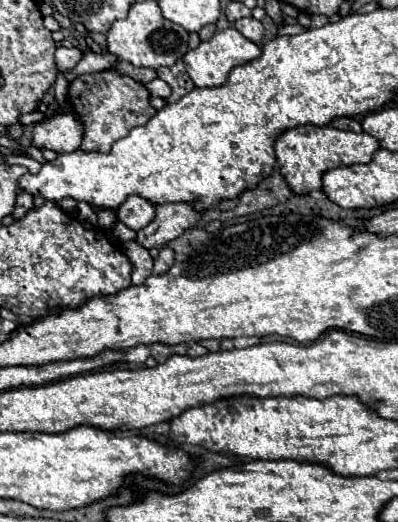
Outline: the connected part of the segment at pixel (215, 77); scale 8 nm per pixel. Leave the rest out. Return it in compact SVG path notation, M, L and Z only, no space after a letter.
M229 27L225 31L215 33L207 43L201 43L197 49L189 51L183 61L187 67L187 75L195 83L195 87L219 87L227 81L229 71L237 65L245 65L261 55L261 47L249 41L245 35L241 35L235 27Z

